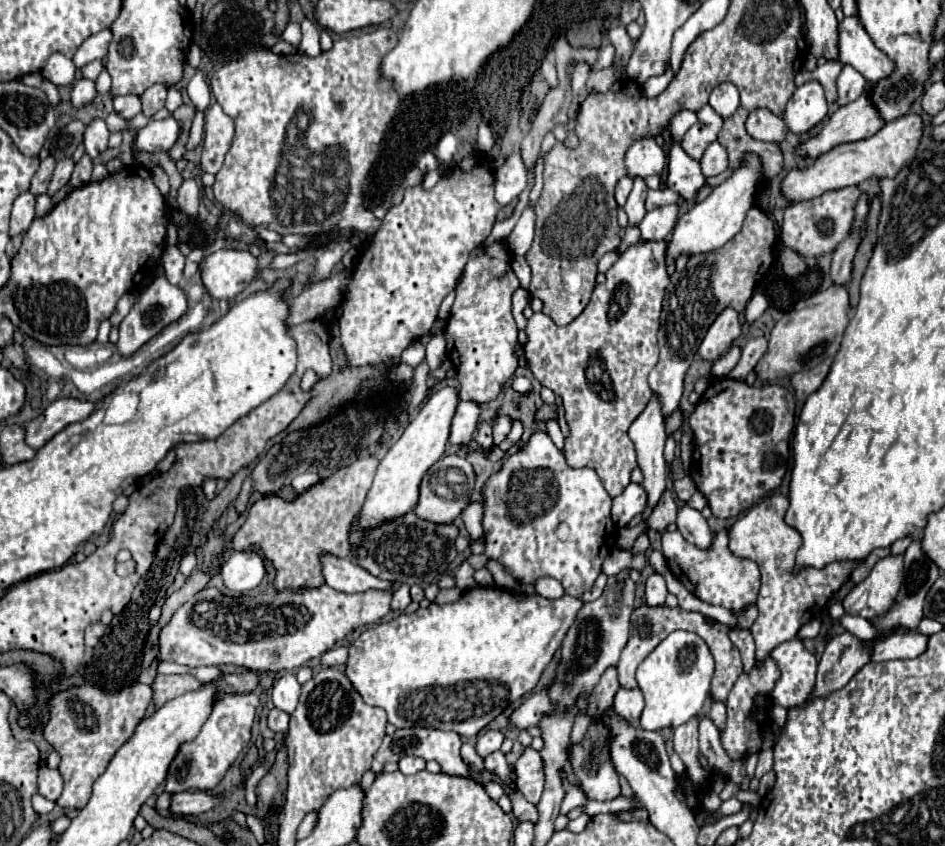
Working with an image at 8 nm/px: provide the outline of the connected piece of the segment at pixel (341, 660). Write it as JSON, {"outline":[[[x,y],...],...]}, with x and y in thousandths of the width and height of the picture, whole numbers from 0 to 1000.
{"outline":[[[358,764],[358,766],[351,766],[345,773],[341,773],[339,785],[341,787],[360,787],[360,785],[366,785],[366,778],[368,778],[368,768],[364,764]]]}

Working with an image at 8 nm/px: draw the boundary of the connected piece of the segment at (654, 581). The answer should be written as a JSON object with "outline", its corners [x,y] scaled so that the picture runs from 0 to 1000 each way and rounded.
{"outline":[[[692,676],[692,678],[684,686],[684,714],[686,714],[686,716],[698,716],[698,714],[703,714],[705,702],[707,702],[707,697],[705,697],[703,683]]]}

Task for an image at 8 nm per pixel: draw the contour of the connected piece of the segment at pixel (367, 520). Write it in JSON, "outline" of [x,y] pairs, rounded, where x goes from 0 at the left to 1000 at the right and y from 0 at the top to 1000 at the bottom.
{"outline":[[[480,456],[463,459],[455,473],[447,480],[444,489],[430,504],[423,520],[411,532],[411,537],[402,544],[396,572],[389,582],[387,596],[381,603],[383,622],[396,624],[408,615],[425,610],[434,605],[442,593],[442,574],[451,556],[470,537],[476,515],[476,499],[480,494],[480,485],[485,480],[485,461]]]}

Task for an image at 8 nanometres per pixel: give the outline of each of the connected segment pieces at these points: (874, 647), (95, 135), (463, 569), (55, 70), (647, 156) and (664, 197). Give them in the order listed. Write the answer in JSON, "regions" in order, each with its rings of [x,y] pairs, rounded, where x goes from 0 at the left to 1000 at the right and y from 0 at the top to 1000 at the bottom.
{"regions":[[[[961,747],[961,749],[944,749],[925,759],[916,759],[921,764],[923,783],[938,783],[946,778],[969,778],[980,768],[982,752]]],[[[99,142],[97,147],[93,147],[91,158],[89,158],[89,173],[91,173],[91,182],[95,187],[104,187],[112,175],[114,175],[114,149],[110,142]]],[[[491,664],[487,669],[487,676],[483,678],[483,693],[487,697],[502,697],[502,695],[506,695],[506,690],[502,686],[502,674],[499,674],[499,669],[495,664]]],[[[59,61],[51,69],[49,78],[44,80],[44,87],[59,102],[76,102],[78,90],[80,90],[80,78],[74,69]]],[[[679,163],[667,173],[662,180],[662,199],[665,208],[688,208],[688,206],[701,206],[705,196],[705,182],[694,170],[692,163]]],[[[686,225],[686,234],[684,234],[684,248],[692,248],[696,243],[703,243],[703,241],[711,241],[711,239],[724,239],[717,229],[713,229],[711,225]]]]}

